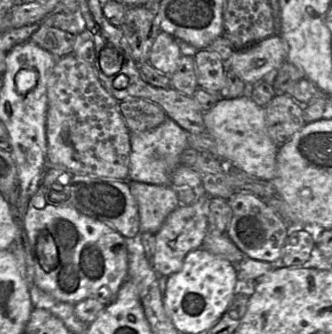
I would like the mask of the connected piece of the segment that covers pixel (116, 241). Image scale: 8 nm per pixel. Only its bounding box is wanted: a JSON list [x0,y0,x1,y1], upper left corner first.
[25,184,128,306]

